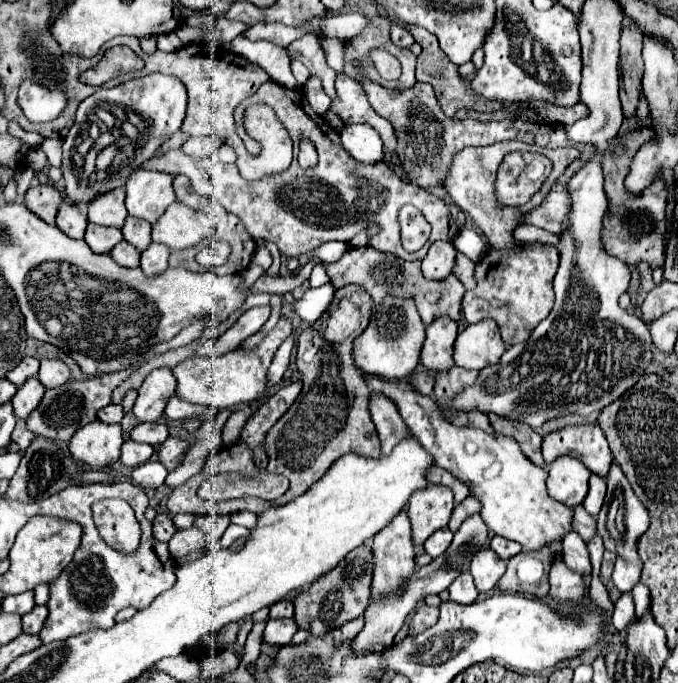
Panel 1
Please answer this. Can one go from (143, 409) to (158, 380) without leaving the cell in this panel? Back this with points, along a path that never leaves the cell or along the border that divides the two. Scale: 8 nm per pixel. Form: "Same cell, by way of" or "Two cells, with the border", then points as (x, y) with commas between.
Same cell, by way of (153, 395)

